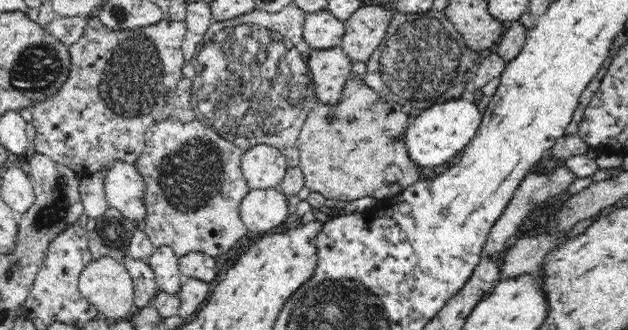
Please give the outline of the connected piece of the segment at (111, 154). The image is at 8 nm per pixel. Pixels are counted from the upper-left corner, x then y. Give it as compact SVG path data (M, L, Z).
M97 17L89 19L88 22L89 25L86 26L85 34L83 34L81 40L69 47L71 68L70 75L67 77L64 85L51 96L51 98L35 103L32 106L32 124L37 129L36 138L34 140L34 150L51 157L55 162L63 166L67 166L67 168L73 170L80 179L102 171L103 169L109 170L117 161L127 162L136 166L145 146L145 133L148 128L158 121L166 120L174 112L173 102L175 89L179 81L184 78L181 70L186 62L182 50L183 40L187 32L185 21L169 21L167 18L164 18L162 21L151 26L127 29L124 31L116 30L117 32L112 32L111 29L107 29Z

